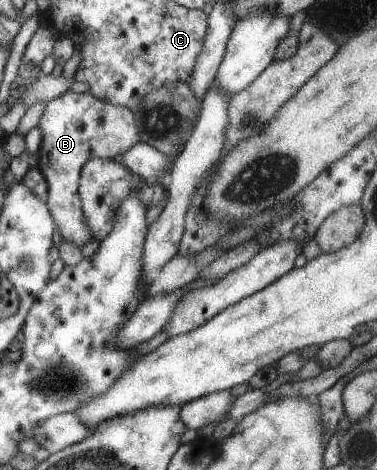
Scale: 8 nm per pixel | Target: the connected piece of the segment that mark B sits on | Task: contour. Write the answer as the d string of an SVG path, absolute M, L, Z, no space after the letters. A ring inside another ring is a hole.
M67 90L48 102L37 127L42 132L36 169L46 181L47 209L61 241L70 241L80 248L93 241L82 213L82 201L77 188L82 165L92 158L116 159L120 153L139 142L139 133L132 111L96 99L89 92Z

